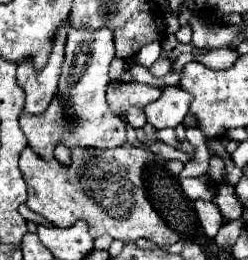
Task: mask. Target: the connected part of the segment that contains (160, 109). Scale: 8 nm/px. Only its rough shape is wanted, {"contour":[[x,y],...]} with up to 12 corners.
{"contour":[[163,87],[145,109],[155,129],[183,123],[191,95],[181,87]]}

